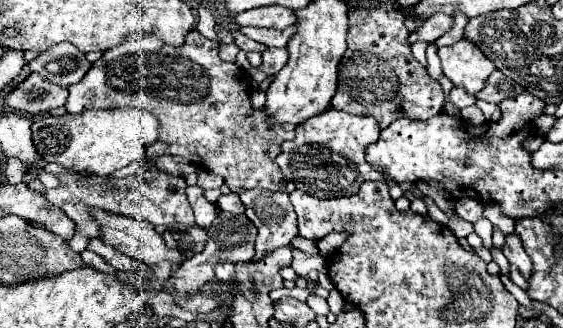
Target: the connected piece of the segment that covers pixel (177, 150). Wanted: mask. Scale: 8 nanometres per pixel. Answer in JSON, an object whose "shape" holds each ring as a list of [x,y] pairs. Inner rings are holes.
{"shape":[[[191,30],[185,38],[185,44],[179,48],[167,46],[153,36],[133,34],[129,40],[107,50],[97,62],[93,62],[91,70],[83,76],[83,80],[69,86],[69,98],[67,98],[65,108],[69,114],[81,114],[85,110],[131,108],[131,106],[141,108],[157,116],[161,124],[159,140],[155,140],[147,148],[149,160],[165,156],[165,154],[177,154],[183,158],[191,158],[191,164],[197,164],[199,168],[221,174],[225,184],[229,184],[231,192],[235,194],[241,190],[249,190],[249,188],[281,190],[287,194],[293,192],[295,186],[287,186],[287,180],[277,168],[275,158],[279,154],[281,142],[295,136],[295,126],[293,124],[271,126],[263,110],[253,110],[248,94],[251,86],[249,80],[242,77],[245,71],[237,68],[234,63],[223,62],[217,52],[219,52],[219,44],[203,38],[197,30]]]}

